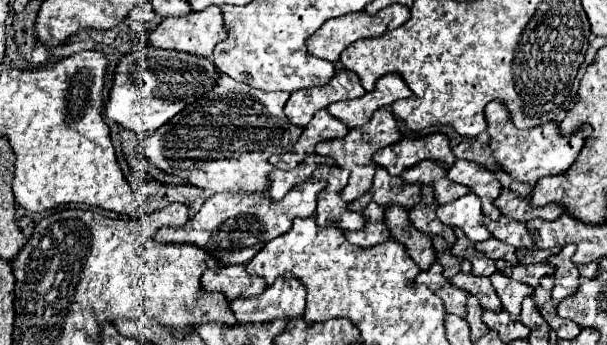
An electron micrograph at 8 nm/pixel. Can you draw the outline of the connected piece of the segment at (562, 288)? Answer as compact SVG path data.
M571 243L571 245L565 245L557 255L549 257L549 261L557 267L557 271L555 271L555 289L553 289L553 299L555 301L565 299L567 295L577 291L577 287L579 287L581 275L579 275L577 265L571 261L575 251L577 251L577 247Z

